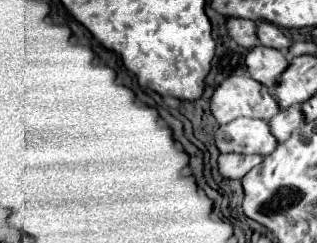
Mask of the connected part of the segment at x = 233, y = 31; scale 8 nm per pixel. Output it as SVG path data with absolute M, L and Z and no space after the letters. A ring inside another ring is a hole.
M230 18L228 20L228 34L244 48L252 50L258 46L258 36L256 36L256 22L252 20L242 20L242 18Z

